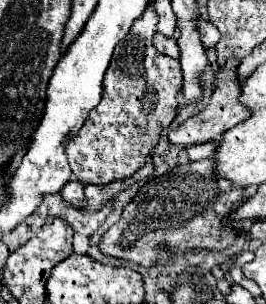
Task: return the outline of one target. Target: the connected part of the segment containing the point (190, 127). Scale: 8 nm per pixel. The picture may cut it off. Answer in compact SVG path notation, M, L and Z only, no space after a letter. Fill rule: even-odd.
M236 57L228 59L226 61L226 67L218 73L216 77L216 89L210 97L210 103L194 117L190 117L188 121L184 121L178 129L170 131L168 133L168 139L170 143L176 143L176 145L184 145L184 147L190 147L190 145L198 145L198 143L206 143L206 141L218 141L222 133L226 133L228 129L232 129L234 125L238 125L240 121L246 121L250 117L250 109L246 109L238 99L240 99L240 93L242 93L242 85L240 85L240 79L236 75L236 69L238 69L240 61Z

